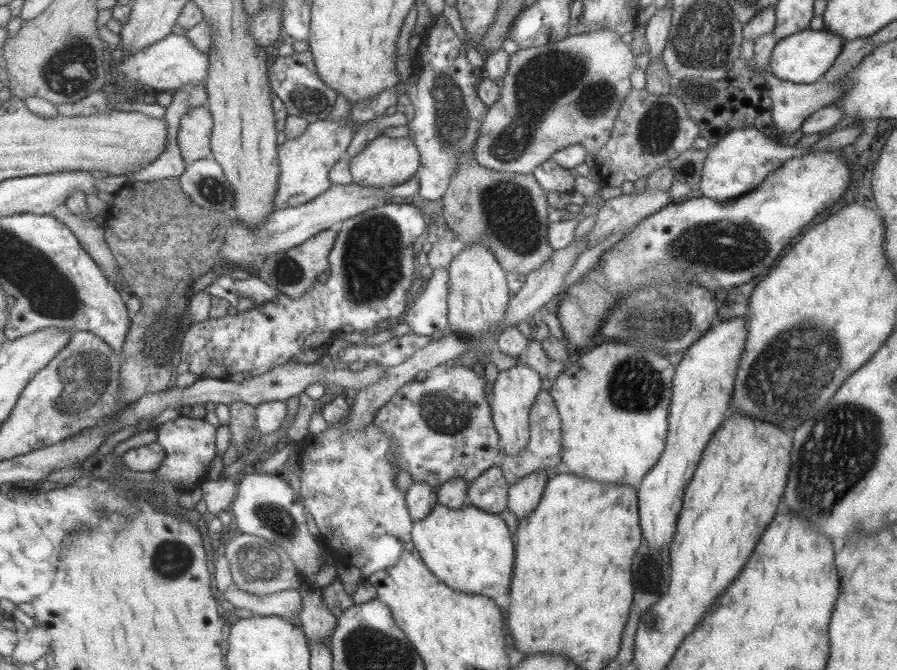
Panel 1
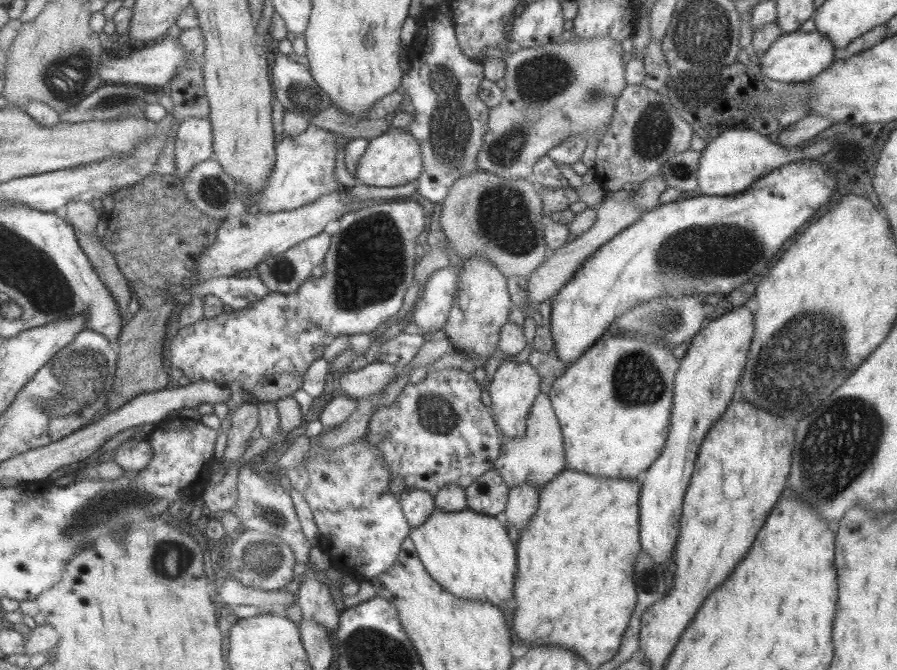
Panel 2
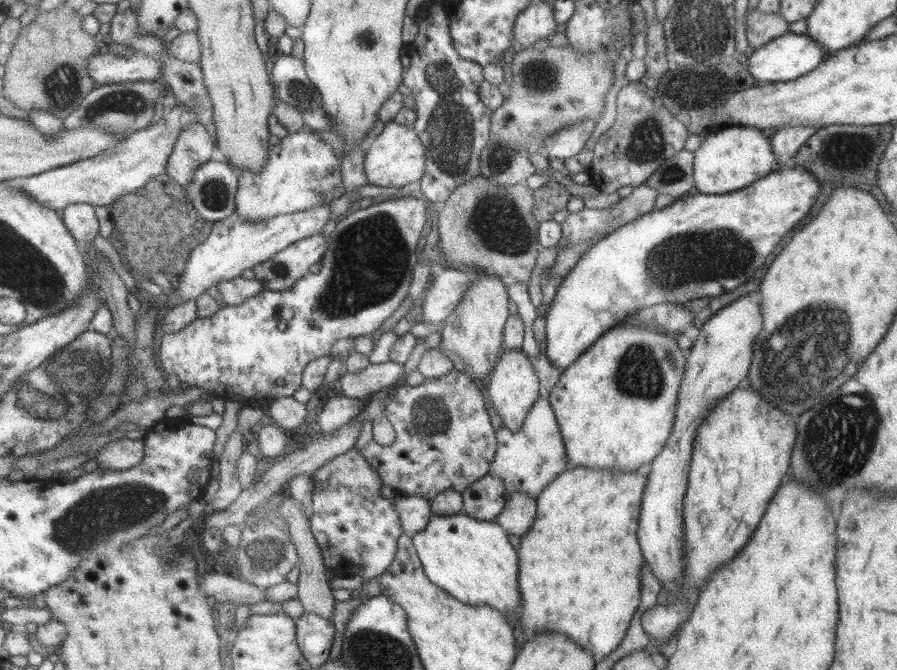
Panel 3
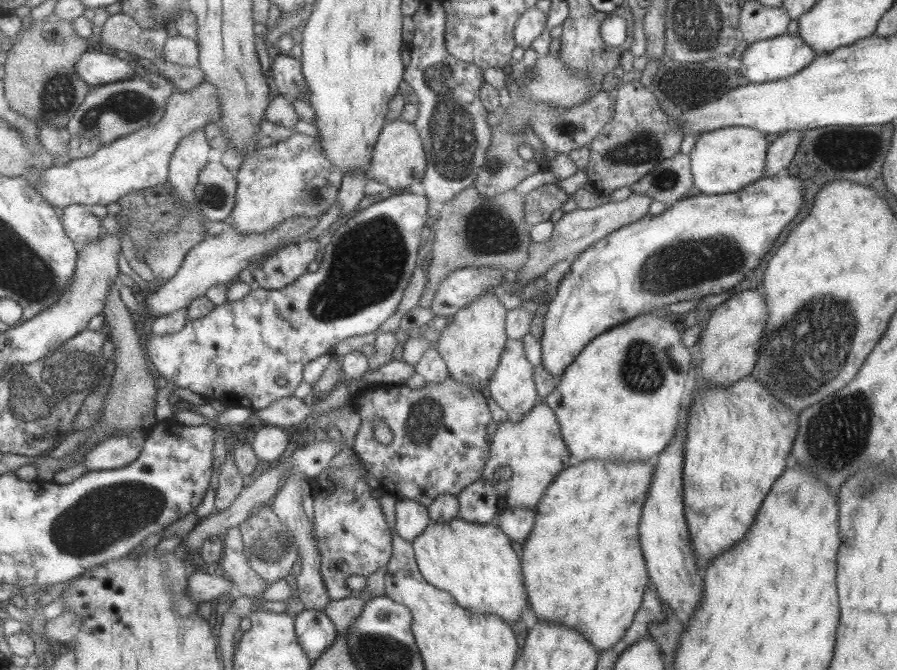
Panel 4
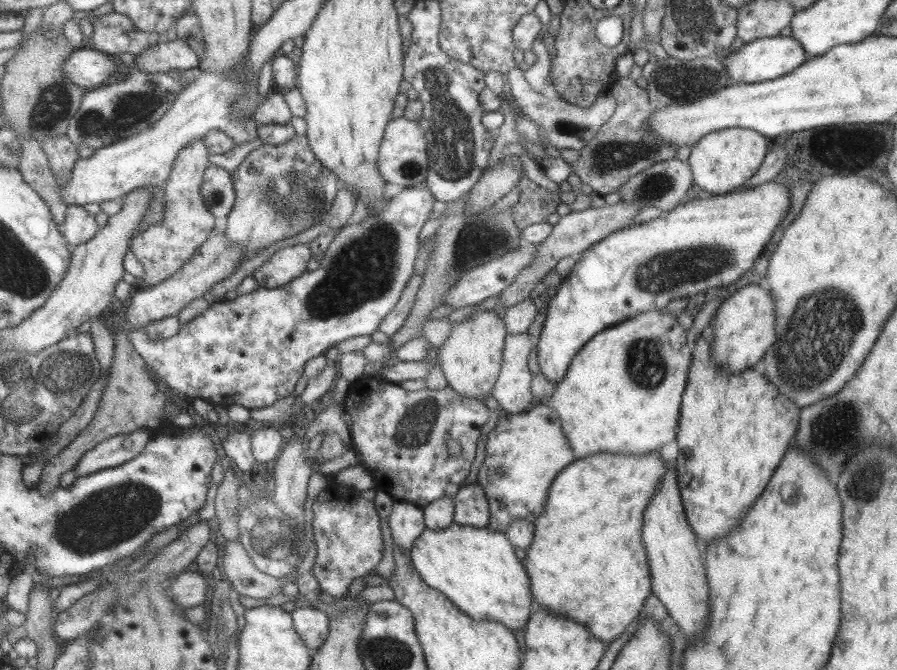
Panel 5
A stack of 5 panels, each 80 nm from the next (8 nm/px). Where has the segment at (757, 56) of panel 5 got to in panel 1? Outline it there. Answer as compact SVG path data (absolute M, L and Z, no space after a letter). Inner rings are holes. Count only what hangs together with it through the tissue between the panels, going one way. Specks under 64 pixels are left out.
M800 30L776 41L768 58L768 72L780 80L794 84L815 83L833 64L835 57L842 50L843 43L845 42L828 30Z

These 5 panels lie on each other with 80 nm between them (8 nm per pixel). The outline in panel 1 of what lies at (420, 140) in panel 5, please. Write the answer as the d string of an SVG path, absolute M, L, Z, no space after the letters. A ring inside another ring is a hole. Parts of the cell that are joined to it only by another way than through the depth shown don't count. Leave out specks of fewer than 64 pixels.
M379 136L371 140L364 150L361 150L353 159L348 160L351 182L359 186L373 186L374 188L393 187L409 180L419 168L420 156L417 148L409 137L392 138Z

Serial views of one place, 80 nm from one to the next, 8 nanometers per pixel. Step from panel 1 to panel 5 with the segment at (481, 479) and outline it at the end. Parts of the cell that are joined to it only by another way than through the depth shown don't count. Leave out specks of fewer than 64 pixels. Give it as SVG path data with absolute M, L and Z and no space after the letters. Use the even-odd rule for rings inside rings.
M476 481L459 487L453 501L453 520L461 525L483 528L488 525L487 499Z

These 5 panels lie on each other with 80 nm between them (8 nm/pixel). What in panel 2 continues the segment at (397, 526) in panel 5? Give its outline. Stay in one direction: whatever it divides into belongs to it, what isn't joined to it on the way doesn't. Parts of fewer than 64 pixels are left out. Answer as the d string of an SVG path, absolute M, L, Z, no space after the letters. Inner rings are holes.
M405 489L399 494L398 503L410 529L423 524L435 510L434 497L424 490Z

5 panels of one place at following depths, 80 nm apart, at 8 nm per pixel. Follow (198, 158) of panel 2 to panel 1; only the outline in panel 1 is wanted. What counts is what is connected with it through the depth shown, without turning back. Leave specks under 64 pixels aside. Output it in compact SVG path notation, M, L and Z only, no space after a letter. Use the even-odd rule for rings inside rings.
M206 106L191 109L181 117L177 126L176 144L185 165L210 157L212 126L213 119Z

